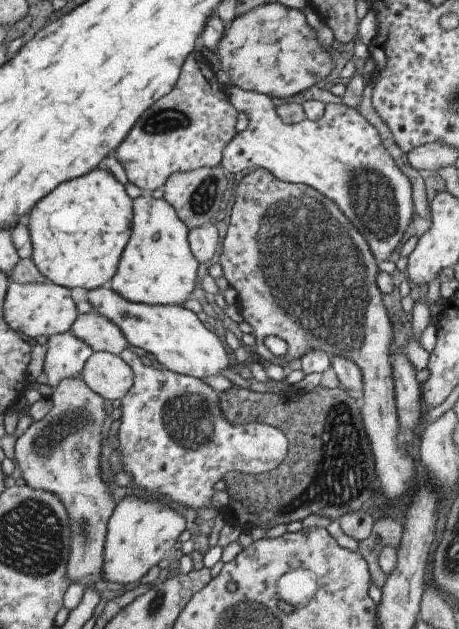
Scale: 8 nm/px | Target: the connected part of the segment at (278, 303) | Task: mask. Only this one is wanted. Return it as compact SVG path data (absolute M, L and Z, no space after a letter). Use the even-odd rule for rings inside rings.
M255 168L243 176L235 188L234 199L218 263L223 280L238 295L236 305L243 321L253 329L256 353L267 362L282 367L301 358L309 350L319 350L329 358L351 360L359 368L362 376L359 414L373 454L377 487L381 489L385 502L397 504L407 492L413 492L409 491L409 485L413 485L411 482L416 470L399 437L389 353L393 344L393 329L374 282L377 263L368 250L365 238L323 194L301 183L281 181L263 168ZM270 335L285 343L286 353L282 359L275 358L263 344L263 338Z

